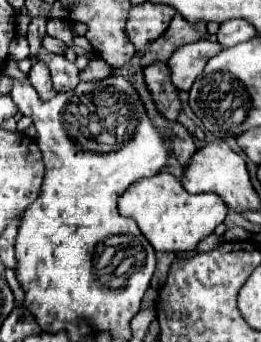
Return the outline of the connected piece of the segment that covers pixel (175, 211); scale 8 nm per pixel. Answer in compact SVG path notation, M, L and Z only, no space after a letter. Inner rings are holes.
M159 173L133 183L119 199L119 213L137 221L141 233L155 251L193 251L199 241L209 237L213 229L223 223L227 207L213 193L191 195L183 189L181 181L171 173Z

